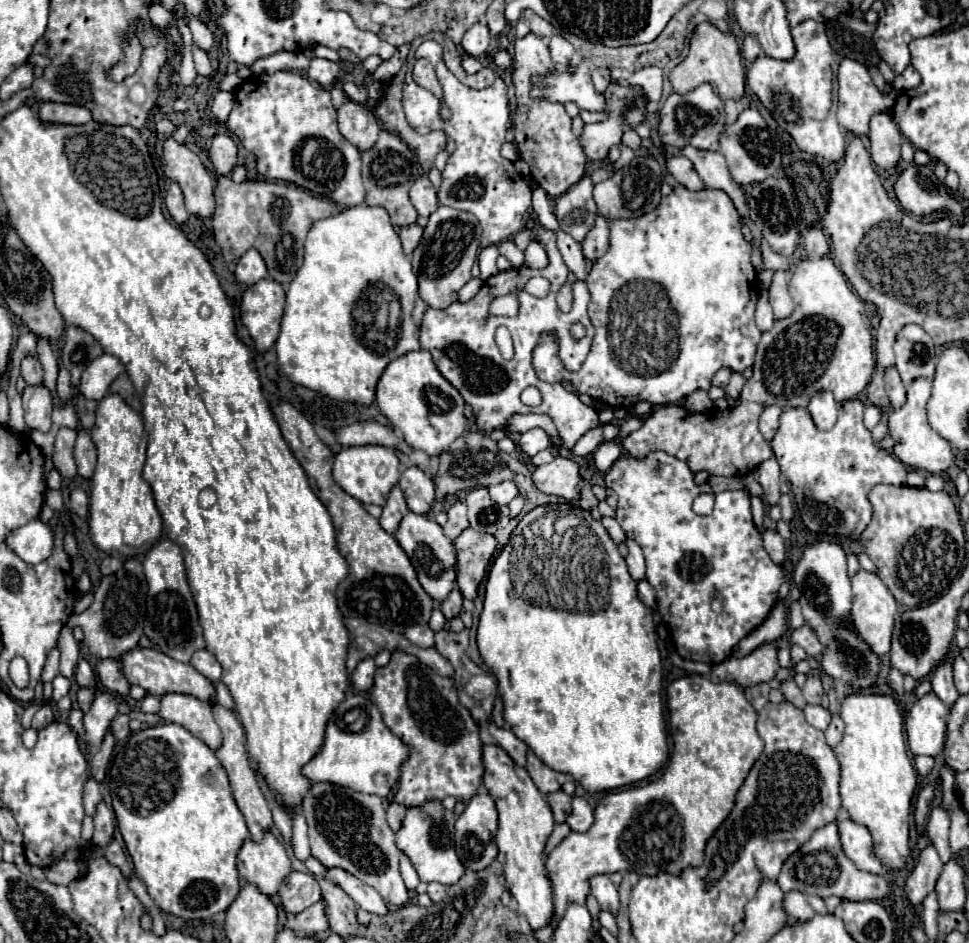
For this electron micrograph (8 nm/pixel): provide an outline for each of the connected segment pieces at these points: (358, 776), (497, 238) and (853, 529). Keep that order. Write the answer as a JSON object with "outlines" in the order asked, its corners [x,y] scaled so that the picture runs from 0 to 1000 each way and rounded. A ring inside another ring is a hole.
{"outlines":[[[[365,734],[359,736],[357,742],[347,751],[336,772],[332,797],[324,802],[312,819],[320,825],[320,829],[343,829],[361,838],[400,846],[411,829],[411,821],[419,804],[423,804],[423,791],[400,774],[390,757],[390,751],[378,738]],[[369,761],[376,761],[374,772],[365,772],[363,768],[369,766]]],[[[442,42],[436,45],[433,51],[427,55],[427,64],[440,62],[446,66],[452,87],[458,98],[458,108],[462,110],[466,123],[464,127],[456,129],[452,125],[454,108],[438,93],[433,93],[425,85],[425,68],[419,68],[419,85],[417,85],[417,119],[423,134],[433,140],[442,142],[446,138],[456,138],[471,151],[471,159],[464,165],[458,182],[456,195],[452,199],[452,212],[456,218],[464,218],[471,223],[487,225],[495,240],[497,240],[497,261],[516,259],[526,250],[535,248],[541,242],[541,227],[549,221],[549,201],[539,191],[539,187],[530,180],[530,174],[516,163],[518,153],[522,151],[522,131],[526,125],[524,119],[524,100],[522,89],[516,81],[512,81],[510,89],[499,95],[487,95],[479,91],[456,66],[456,51],[452,45]]],[[[881,422],[869,428],[865,448],[857,456],[844,456],[832,433],[815,433],[805,439],[805,452],[795,473],[807,503],[817,513],[830,556],[848,568],[885,571],[900,549],[896,522],[904,513],[935,513],[935,494],[900,469],[890,450],[892,428]]]]}

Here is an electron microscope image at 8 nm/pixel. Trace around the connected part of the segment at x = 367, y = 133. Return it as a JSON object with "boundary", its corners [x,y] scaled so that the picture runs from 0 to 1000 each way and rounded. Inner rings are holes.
{"boundary":[[[357,106],[349,117],[349,136],[351,142],[365,153],[367,157],[382,159],[392,142],[392,131],[386,123],[386,119],[374,110],[367,110],[363,106]]]}

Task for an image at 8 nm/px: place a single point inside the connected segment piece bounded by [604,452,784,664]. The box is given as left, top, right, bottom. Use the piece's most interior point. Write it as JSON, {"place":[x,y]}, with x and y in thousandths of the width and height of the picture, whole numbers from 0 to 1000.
{"place":[738,618]}

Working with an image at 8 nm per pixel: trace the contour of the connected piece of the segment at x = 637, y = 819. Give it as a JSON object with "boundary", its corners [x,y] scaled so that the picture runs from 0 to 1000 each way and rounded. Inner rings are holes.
{"boundary":[[[712,715],[696,721],[689,730],[689,753],[691,772],[700,772],[693,780],[696,795],[689,806],[689,814],[679,827],[665,834],[654,834],[652,838],[627,840],[613,859],[613,874],[607,882],[590,882],[580,891],[576,899],[563,910],[563,923],[572,940],[572,961],[574,976],[584,967],[586,957],[603,959],[609,946],[609,929],[632,927],[640,923],[654,923],[658,927],[679,927],[691,925],[702,927],[710,918],[722,918],[727,910],[727,897],[745,870],[753,863],[757,855],[757,844],[772,823],[776,810],[784,802],[788,789],[780,776],[780,753],[770,742],[768,732],[755,723],[737,725],[722,715]]]}

